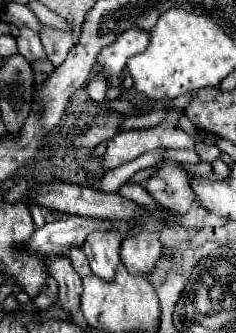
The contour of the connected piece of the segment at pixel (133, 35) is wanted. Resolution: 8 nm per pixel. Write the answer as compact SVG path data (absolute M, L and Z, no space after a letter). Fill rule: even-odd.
M137 28L125 30L117 38L117 42L101 48L101 52L97 54L97 68L103 68L107 76L121 74L127 60L143 52L147 48L147 42L149 42L149 34L145 30L137 30Z

